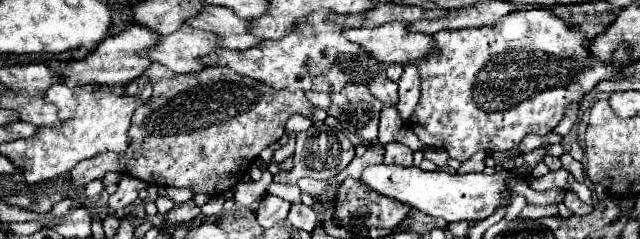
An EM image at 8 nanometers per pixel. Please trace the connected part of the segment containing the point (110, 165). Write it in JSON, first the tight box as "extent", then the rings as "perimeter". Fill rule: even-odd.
{"extent":[71,62,311,198],"perimeter":[[[151,62],[149,70],[131,82],[131,86],[145,84],[151,84],[153,94],[159,96],[151,96],[135,110],[127,150],[123,154],[97,154],[91,160],[79,162],[79,166],[71,170],[71,184],[77,192],[83,190],[87,182],[99,180],[107,172],[117,172],[155,186],[191,188],[193,194],[203,192],[213,198],[233,188],[261,150],[283,136],[283,126],[289,116],[311,116],[311,102],[305,98],[303,90],[275,90],[221,66],[191,74],[175,74],[163,64]],[[171,100],[203,104],[167,104]]]}

